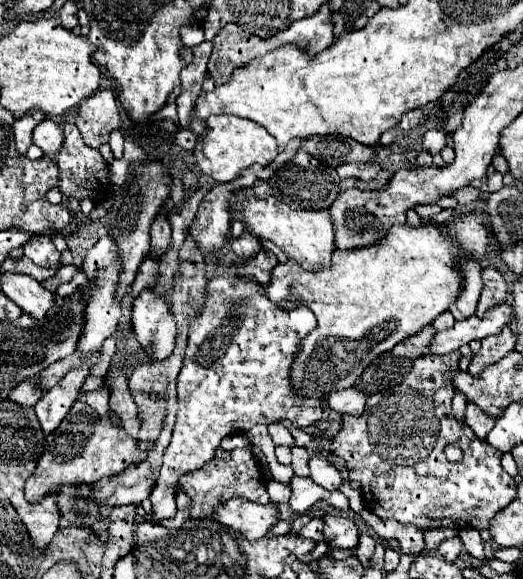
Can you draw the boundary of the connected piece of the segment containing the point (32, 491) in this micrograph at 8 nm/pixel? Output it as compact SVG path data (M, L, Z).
M77 401L51 437L47 437L45 451L35 467L35 473L25 481L25 497L31 503L49 495L55 497L61 485L91 485L103 477L123 473L123 469L129 469L141 459L143 453L139 451L135 439L131 439L125 431L119 431L109 419L101 419L87 403Z

